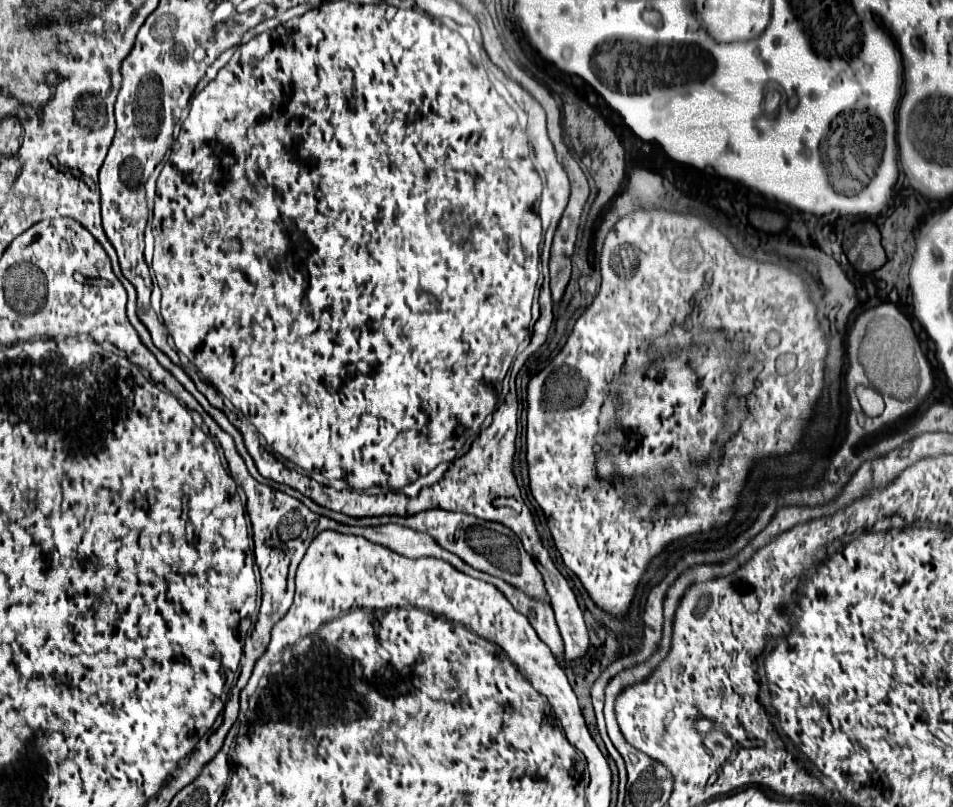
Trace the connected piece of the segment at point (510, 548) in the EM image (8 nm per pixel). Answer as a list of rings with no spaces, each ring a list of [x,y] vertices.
[[[299,498],[301,502],[305,502],[313,512],[317,514],[323,514],[327,512],[329,518],[341,522],[341,524],[351,524],[351,526],[379,526],[379,524],[401,524],[401,526],[409,526],[417,532],[425,532],[429,534],[439,546],[443,546],[445,550],[457,554],[461,560],[465,560],[469,566],[481,570],[481,572],[487,572],[491,576],[497,576],[497,578],[503,578],[505,582],[517,586],[519,590],[523,590],[527,596],[533,596],[533,598],[541,598],[541,600],[547,600],[547,592],[545,592],[545,586],[543,586],[543,578],[539,574],[539,570],[535,568],[535,562],[533,558],[525,552],[525,548],[521,546],[521,540],[517,538],[515,532],[511,532],[507,526],[499,524],[499,522],[483,522],[483,524],[477,524],[477,526],[469,526],[469,528],[461,528],[461,516],[463,514],[455,514],[455,512],[447,512],[447,510],[441,510],[441,508],[435,508],[435,510],[425,510],[425,512],[419,512],[419,514],[413,514],[413,516],[407,516],[407,518],[401,518],[401,516],[375,516],[375,518],[351,518],[351,516],[345,516],[345,514],[337,514],[337,512],[331,512],[331,510],[325,510],[321,506],[317,506],[313,500],[309,498]]]

